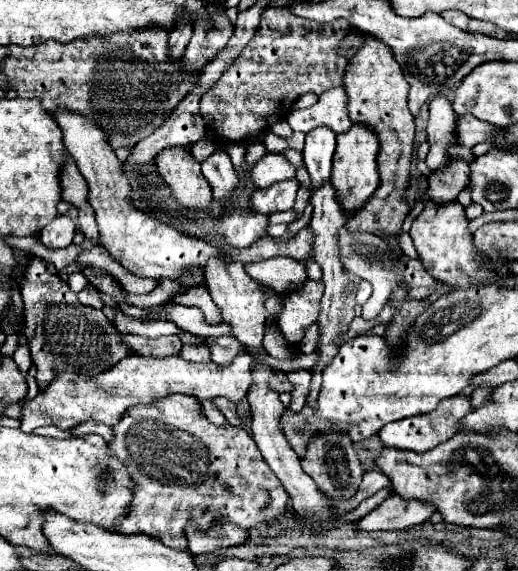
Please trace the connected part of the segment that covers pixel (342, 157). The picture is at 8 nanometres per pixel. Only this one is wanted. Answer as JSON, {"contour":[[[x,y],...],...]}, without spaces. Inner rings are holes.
{"contour":[[[350,126],[350,130],[338,136],[330,182],[336,188],[344,212],[348,214],[354,212],[362,202],[366,202],[380,186],[380,174],[376,162],[378,148],[380,148],[380,140],[376,138],[376,134],[372,134],[372,130],[368,130],[368,126]]]}

